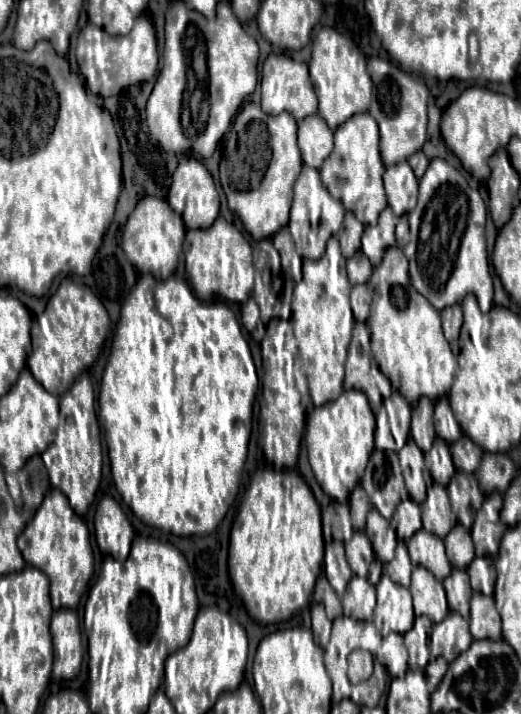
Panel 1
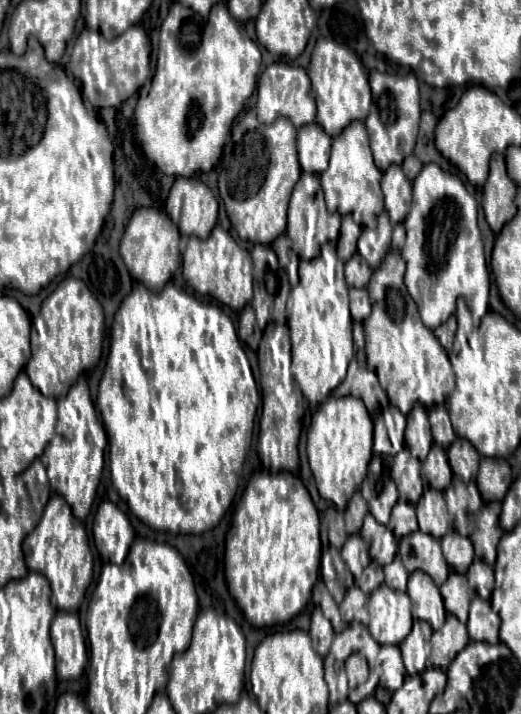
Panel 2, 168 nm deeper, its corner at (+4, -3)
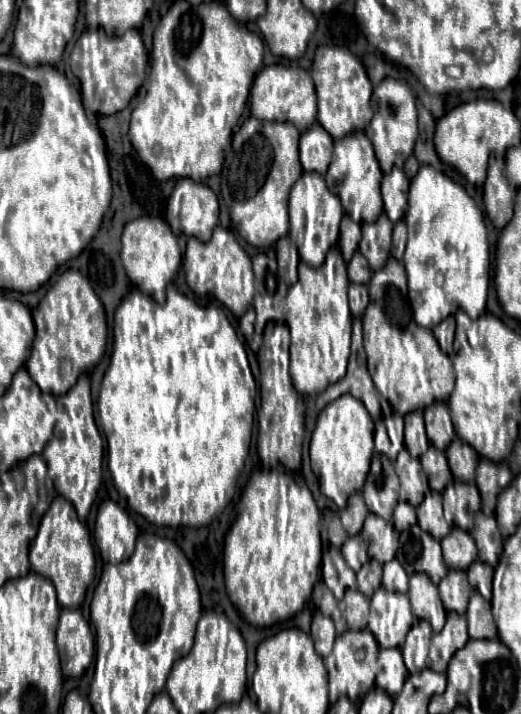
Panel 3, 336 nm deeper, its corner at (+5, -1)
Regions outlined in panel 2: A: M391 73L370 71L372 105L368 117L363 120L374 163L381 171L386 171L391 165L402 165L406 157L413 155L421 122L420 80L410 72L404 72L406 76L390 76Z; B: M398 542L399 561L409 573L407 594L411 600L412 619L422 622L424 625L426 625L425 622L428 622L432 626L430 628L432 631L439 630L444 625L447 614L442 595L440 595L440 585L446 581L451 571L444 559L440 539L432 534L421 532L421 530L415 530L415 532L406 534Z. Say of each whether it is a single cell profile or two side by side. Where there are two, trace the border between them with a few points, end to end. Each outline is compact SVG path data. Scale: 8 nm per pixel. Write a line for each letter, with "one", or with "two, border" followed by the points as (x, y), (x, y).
A: one
B: two, border (409, 573), (416, 569), (425, 571), (439, 587)

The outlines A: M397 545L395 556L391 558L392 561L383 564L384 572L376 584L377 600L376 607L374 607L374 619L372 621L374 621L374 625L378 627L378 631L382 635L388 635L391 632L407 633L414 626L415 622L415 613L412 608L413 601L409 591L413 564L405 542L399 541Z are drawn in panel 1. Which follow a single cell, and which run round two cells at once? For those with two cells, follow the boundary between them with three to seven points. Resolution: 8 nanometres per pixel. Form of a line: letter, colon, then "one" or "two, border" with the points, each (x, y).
A: two, border (384, 570), (395, 582), (401, 583), (408, 588)

